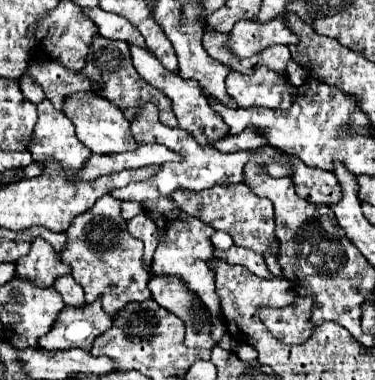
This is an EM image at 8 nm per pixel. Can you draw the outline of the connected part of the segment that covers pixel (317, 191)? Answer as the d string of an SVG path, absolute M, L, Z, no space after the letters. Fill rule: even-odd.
M290 155L290 163L292 163L292 181L300 197L322 205L328 205L328 201L336 201L336 197L340 197L340 185L336 185L336 177L332 171L308 167L294 155Z

